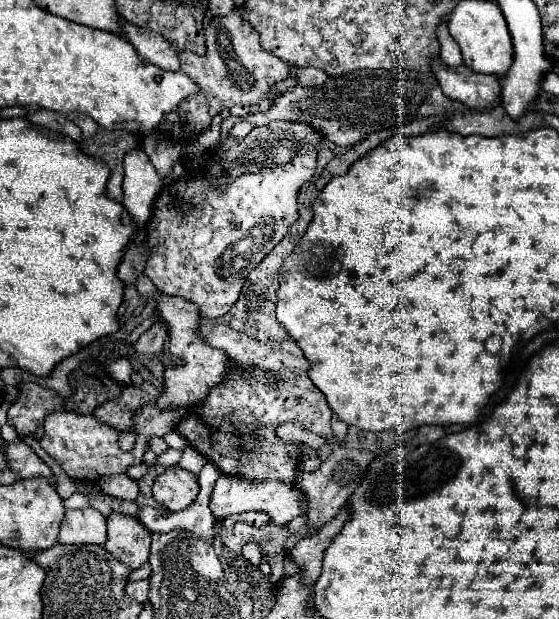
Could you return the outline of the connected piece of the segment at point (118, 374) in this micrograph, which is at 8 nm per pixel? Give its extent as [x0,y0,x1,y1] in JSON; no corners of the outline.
[106,360,132,386]

